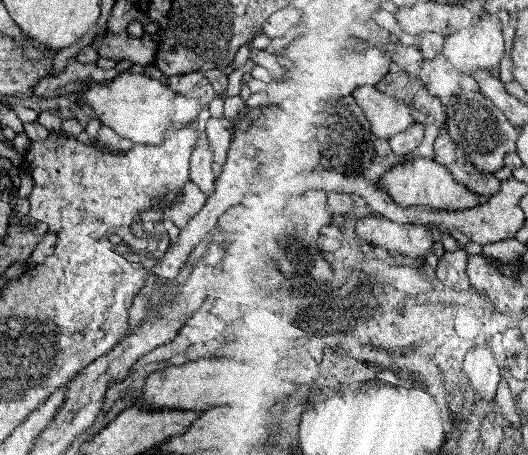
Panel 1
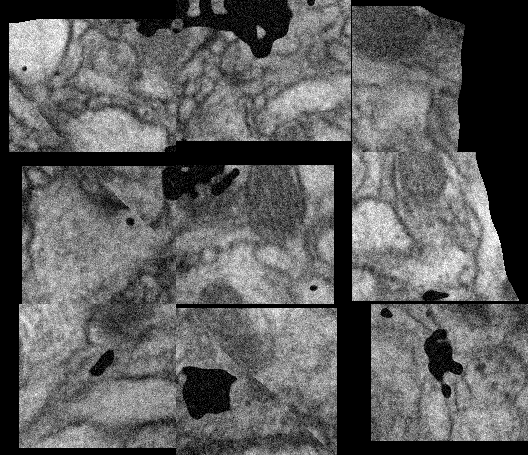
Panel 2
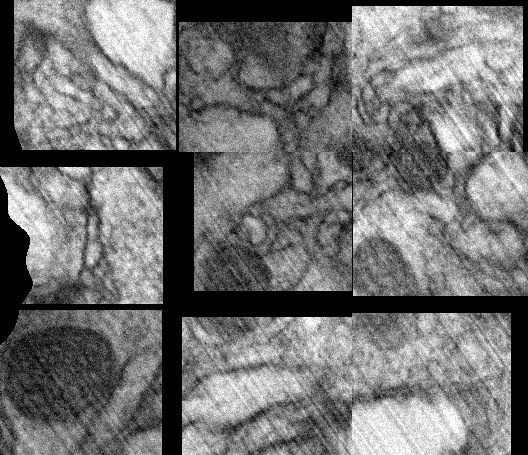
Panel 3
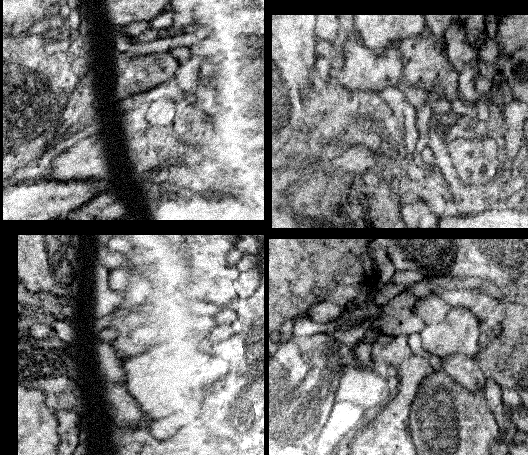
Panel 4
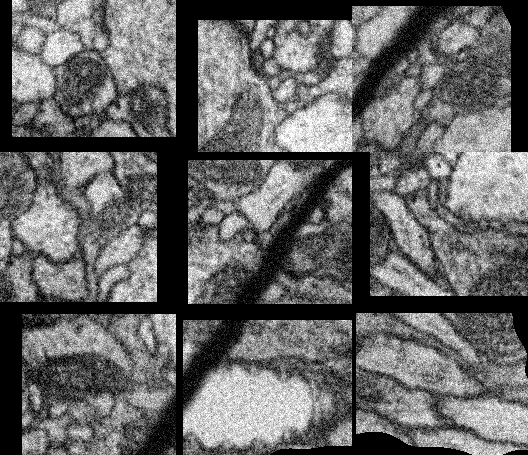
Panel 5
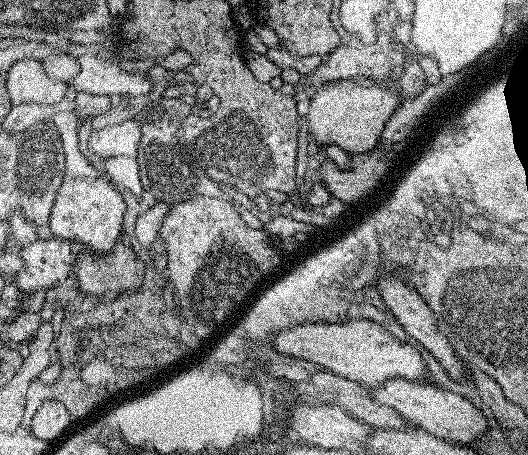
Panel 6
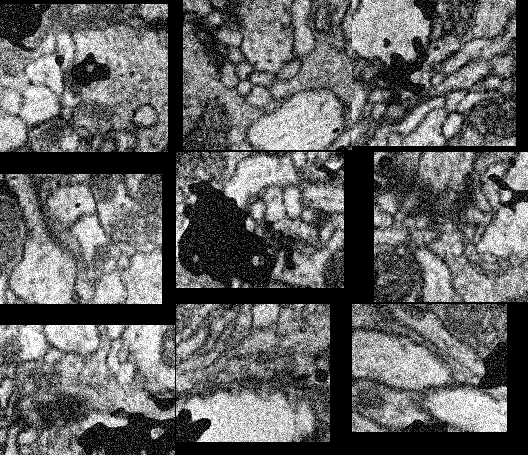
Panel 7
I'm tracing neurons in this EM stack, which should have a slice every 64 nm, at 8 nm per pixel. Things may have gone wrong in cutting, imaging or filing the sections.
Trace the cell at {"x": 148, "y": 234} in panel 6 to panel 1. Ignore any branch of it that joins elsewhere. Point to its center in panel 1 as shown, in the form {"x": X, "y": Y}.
{"x": 340, "y": 204}

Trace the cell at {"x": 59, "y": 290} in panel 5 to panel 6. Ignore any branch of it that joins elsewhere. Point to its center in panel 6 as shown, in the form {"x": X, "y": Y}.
{"x": 121, "y": 271}

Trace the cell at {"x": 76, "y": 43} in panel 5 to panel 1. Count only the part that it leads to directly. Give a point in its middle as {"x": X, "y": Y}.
{"x": 335, "y": 78}

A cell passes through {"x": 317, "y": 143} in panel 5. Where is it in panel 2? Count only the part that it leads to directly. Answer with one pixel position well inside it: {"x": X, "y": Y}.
{"x": 113, "y": 143}

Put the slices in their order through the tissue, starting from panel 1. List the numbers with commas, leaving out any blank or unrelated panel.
1, 2, 3, 6, 4, 7, 5

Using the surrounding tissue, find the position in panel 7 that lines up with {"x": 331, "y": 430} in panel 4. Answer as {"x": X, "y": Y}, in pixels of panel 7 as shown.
{"x": 98, "y": 237}

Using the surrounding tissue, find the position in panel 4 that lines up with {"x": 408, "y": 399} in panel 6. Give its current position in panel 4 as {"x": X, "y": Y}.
{"x": 84, "y": 191}

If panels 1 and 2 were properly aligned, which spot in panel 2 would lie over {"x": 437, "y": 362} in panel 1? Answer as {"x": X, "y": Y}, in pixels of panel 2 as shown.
{"x": 395, "y": 389}

